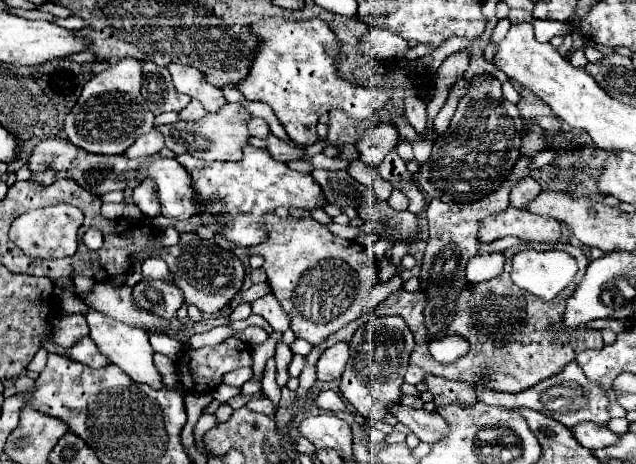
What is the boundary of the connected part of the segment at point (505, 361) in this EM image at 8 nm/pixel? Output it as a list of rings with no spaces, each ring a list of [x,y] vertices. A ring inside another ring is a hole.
[[[560,244],[560,250],[564,250],[576,258],[578,274],[574,276],[574,280],[570,282],[566,292],[560,292],[552,302],[540,302],[538,298],[532,298],[532,294],[524,294],[524,290],[520,290],[518,286],[512,284],[512,280],[510,280],[512,262],[510,260],[518,252],[516,248],[508,248],[504,252],[506,266],[500,276],[480,282],[480,284],[470,284],[464,288],[464,294],[460,294],[456,318],[446,330],[448,336],[462,336],[470,344],[470,352],[466,356],[462,356],[460,362],[440,364],[432,356],[428,356],[428,344],[432,340],[432,334],[428,332],[428,328],[424,324],[424,314],[422,314],[424,292],[422,290],[418,290],[414,294],[410,294],[406,290],[392,292],[384,302],[380,302],[376,314],[378,316],[392,314],[392,316],[404,318],[404,322],[412,330],[414,342],[416,342],[416,346],[410,354],[410,364],[420,366],[426,374],[442,376],[448,380],[460,380],[470,386],[476,386],[482,382],[484,386],[488,386],[496,392],[510,392],[510,394],[522,392],[522,390],[562,372],[566,364],[574,362],[574,356],[578,352],[600,350],[604,346],[600,330],[586,330],[586,342],[570,342],[566,336],[562,336],[558,340],[560,342],[558,344],[556,338],[546,336],[546,328],[554,322],[560,322],[560,318],[564,314],[566,296],[572,294],[572,288],[578,286],[578,282],[582,280],[582,276],[586,272],[586,266],[588,266],[588,258],[584,256],[584,252],[578,246]]]

